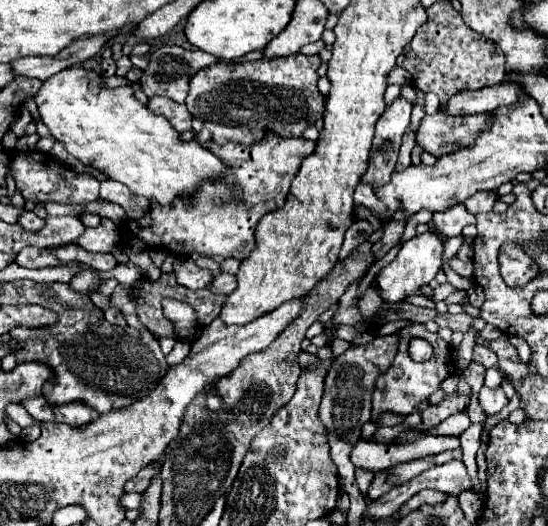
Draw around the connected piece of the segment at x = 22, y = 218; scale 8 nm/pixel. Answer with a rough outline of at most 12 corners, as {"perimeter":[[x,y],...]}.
{"perimeter":[[23,210],[17,224],[25,230],[37,232],[45,224],[35,212]]}

